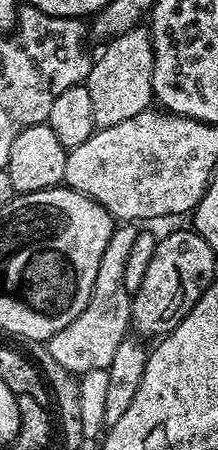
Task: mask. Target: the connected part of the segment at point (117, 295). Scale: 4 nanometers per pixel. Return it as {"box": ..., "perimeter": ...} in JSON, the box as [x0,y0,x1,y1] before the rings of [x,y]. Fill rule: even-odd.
{"box":[47,222,137,376],"perimeter":[[[124,222],[113,227],[110,242],[107,243],[102,262],[99,263],[98,278],[95,280],[90,302],[74,322],[47,341],[48,355],[75,376],[84,375],[90,370],[108,368],[120,342],[129,333],[132,319],[132,294],[126,290],[123,273],[126,271],[127,255],[134,246],[137,231],[137,225],[132,222]]]}

